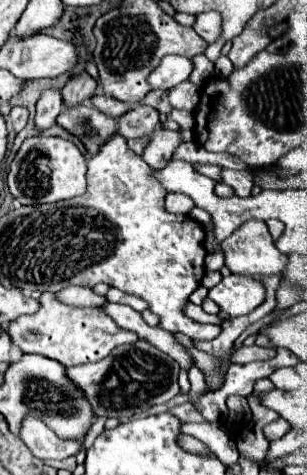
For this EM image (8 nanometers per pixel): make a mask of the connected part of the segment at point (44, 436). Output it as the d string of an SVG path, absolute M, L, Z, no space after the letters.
M27 417L23 421L21 439L39 459L65 459L69 455L75 455L79 449L79 443L59 439L43 421L35 417Z

